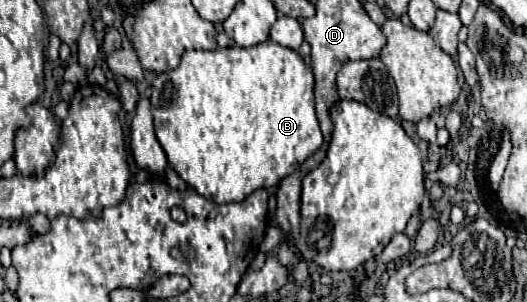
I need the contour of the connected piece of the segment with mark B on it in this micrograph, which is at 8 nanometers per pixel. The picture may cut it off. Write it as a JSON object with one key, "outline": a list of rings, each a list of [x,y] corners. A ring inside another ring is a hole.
{"outline":[[[264,41],[254,47],[226,47],[226,49],[191,50],[182,55],[182,61],[178,69],[160,73],[156,81],[152,83],[152,95],[150,95],[150,105],[152,105],[152,117],[154,117],[154,131],[156,139],[162,145],[168,165],[190,185],[194,187],[202,197],[214,199],[216,203],[236,203],[246,199],[246,195],[254,193],[256,189],[270,189],[276,187],[286,175],[290,175],[296,167],[300,167],[308,157],[314,155],[314,151],[322,145],[322,133],[318,127],[318,119],[314,113],[314,75],[312,69],[302,61],[302,57],[288,49],[282,47],[274,41]]]}

